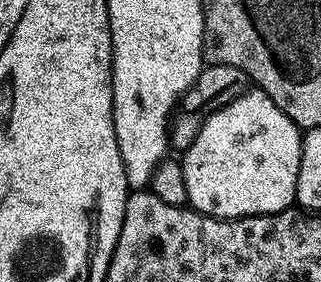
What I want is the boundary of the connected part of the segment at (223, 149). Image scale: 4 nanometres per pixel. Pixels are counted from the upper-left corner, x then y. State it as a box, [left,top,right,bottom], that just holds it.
[182,87,301,219]

